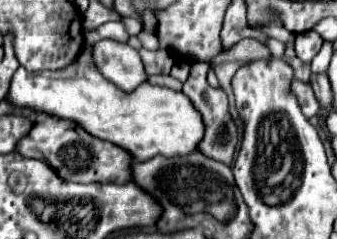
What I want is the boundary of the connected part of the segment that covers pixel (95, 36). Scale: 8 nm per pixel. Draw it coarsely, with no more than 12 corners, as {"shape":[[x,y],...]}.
{"shape":[[104,23],[84,33],[86,43],[112,39],[128,43],[122,23]]}

